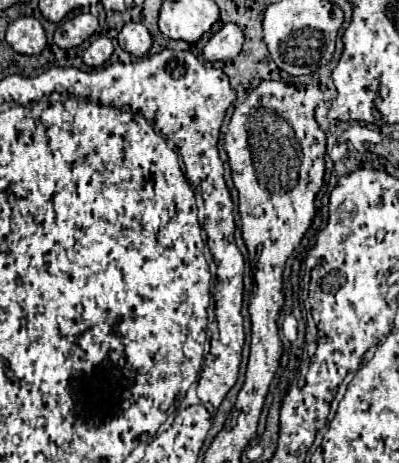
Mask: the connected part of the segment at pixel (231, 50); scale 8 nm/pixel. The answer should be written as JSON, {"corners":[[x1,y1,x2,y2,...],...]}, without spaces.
{"corners":[[225,24,217,34,211,36,207,46,203,48,203,58,207,62,217,60,233,60,243,48,245,36,235,24]]}

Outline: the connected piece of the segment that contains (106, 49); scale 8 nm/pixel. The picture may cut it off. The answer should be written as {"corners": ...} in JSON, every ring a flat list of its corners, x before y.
{"corners":[[99,36,99,38,95,38,95,40,91,42,91,46,85,50,83,62,85,62,87,66,97,68,97,66,103,66,103,64,111,58,111,54,113,54,113,44,111,44,111,40,109,40,107,36]]}

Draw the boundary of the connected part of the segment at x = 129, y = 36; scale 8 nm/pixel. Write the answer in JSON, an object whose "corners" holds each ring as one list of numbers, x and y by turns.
{"corners":[[125,24,117,40,123,50,137,58,143,58,151,48,151,34,143,24]]}

